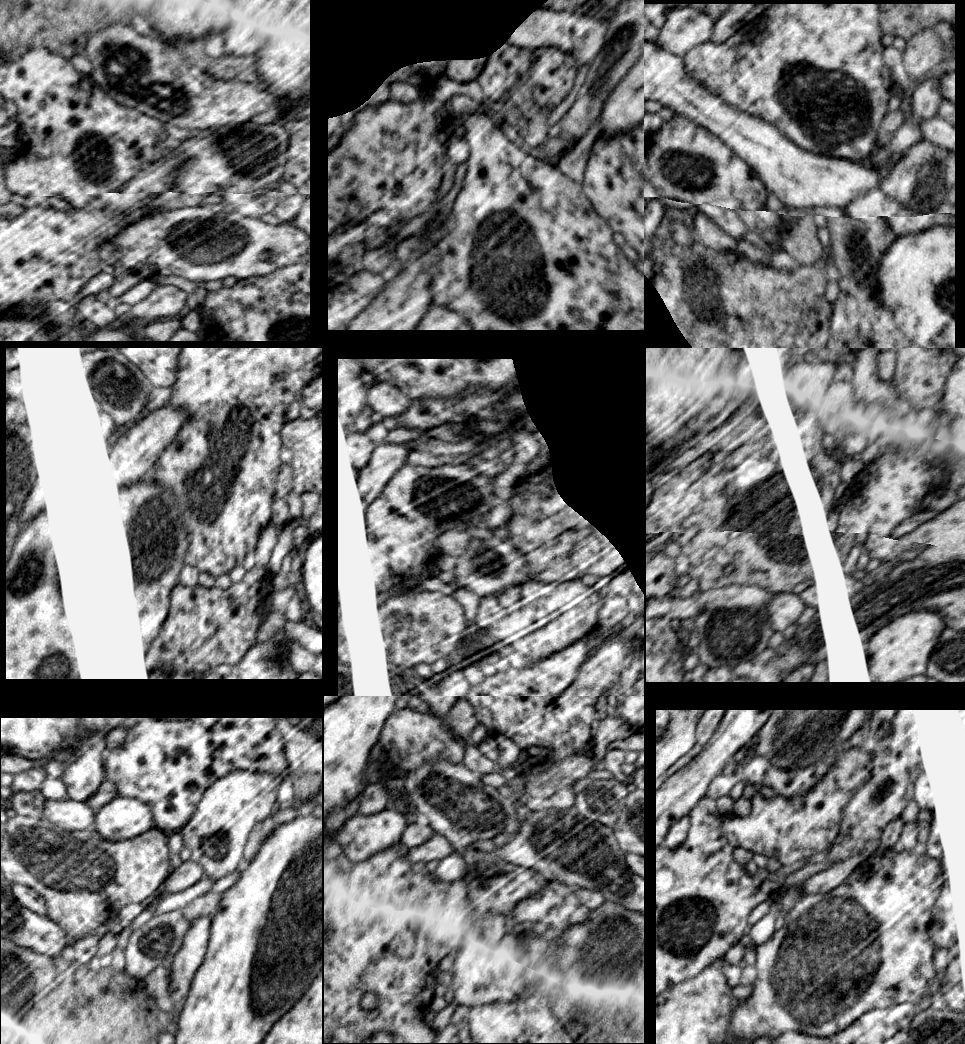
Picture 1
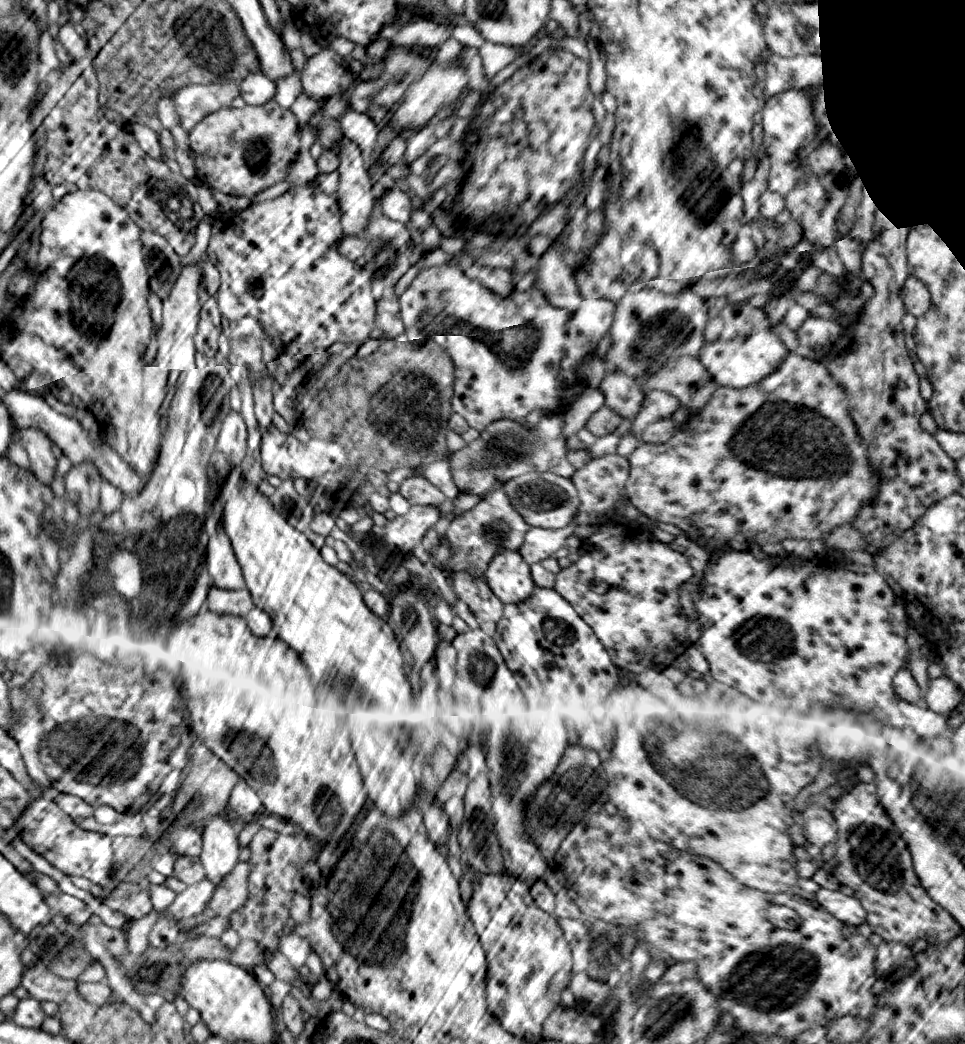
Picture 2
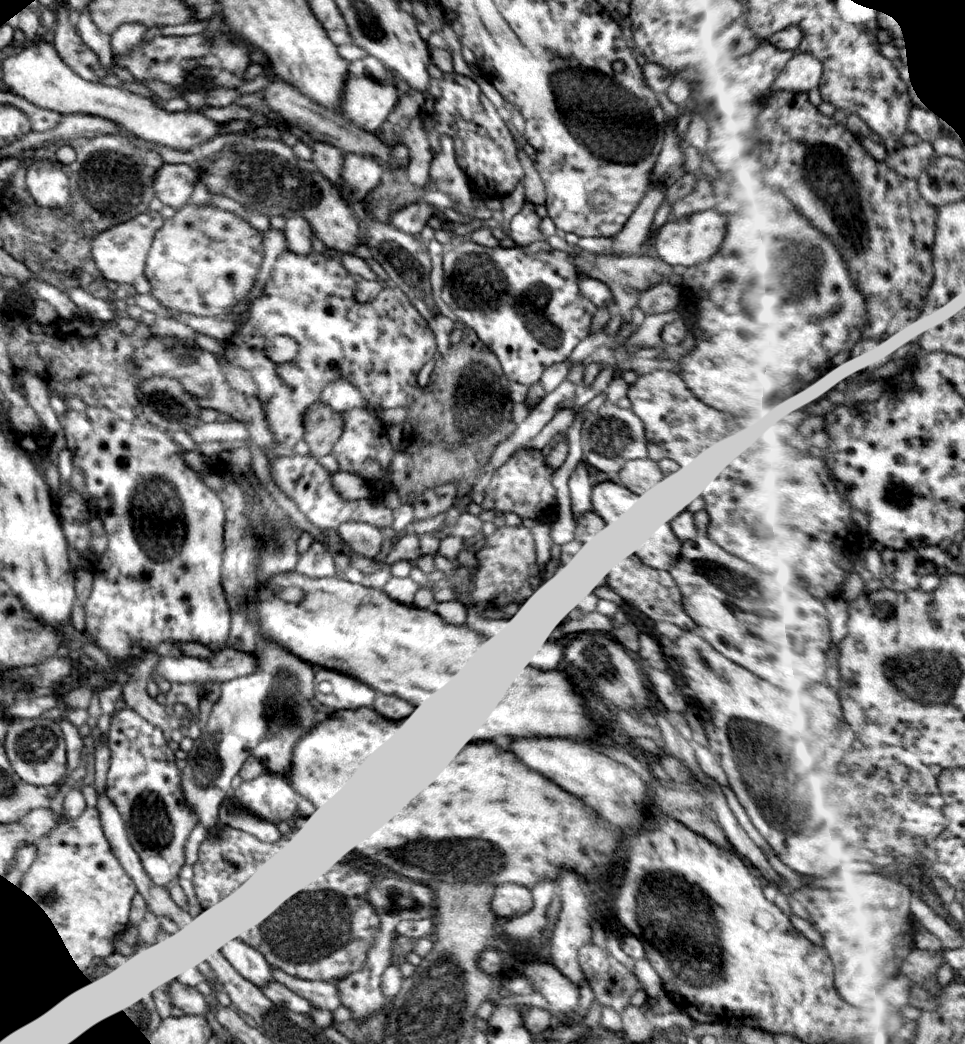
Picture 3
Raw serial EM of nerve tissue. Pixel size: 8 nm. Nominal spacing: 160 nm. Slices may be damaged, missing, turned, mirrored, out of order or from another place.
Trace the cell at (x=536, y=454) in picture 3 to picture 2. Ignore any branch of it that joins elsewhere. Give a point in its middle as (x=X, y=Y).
(x=419, y=492)

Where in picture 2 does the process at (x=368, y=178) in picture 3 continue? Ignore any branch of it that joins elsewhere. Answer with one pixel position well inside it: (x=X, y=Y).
(x=419, y=142)

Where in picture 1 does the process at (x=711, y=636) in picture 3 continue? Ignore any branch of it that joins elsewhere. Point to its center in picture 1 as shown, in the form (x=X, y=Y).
(x=167, y=763)

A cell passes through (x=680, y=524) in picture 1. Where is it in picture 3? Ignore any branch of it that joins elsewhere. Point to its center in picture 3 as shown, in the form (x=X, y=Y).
(x=314, y=921)

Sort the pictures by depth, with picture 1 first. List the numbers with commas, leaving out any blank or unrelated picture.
1, 2, 3

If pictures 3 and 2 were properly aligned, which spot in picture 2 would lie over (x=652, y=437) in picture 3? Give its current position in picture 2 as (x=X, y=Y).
(x=566, y=513)

